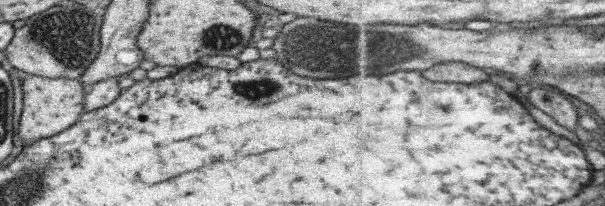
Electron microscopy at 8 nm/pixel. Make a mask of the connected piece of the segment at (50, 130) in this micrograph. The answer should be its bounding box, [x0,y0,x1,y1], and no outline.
[17,75,86,142]

